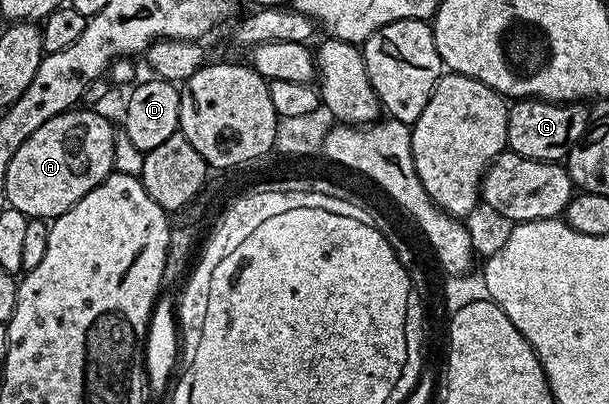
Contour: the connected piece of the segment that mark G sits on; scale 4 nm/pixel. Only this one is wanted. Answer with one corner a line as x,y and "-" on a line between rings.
541,98
512,101
507,112
507,150
529,160
562,163
589,129
585,107
578,102
544,102

